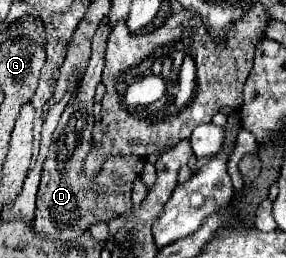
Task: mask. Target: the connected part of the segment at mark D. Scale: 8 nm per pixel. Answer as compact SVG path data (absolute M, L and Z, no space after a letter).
M102 18L94 34L94 40L92 40L92 56L84 72L84 78L80 82L78 96L74 96L74 100L62 112L60 124L56 126L52 134L48 158L44 160L42 182L40 182L38 200L36 200L34 230L40 234L48 234L52 238L62 238L62 242L76 240L92 224L104 222L104 220L108 222L114 216L130 210L132 208L132 184L144 168L144 160L138 156L110 156L108 160L104 160L96 176L84 174L84 160L94 148L92 106L94 106L94 90L102 82L104 50L106 50L108 32L110 32L110 22L108 18Z

